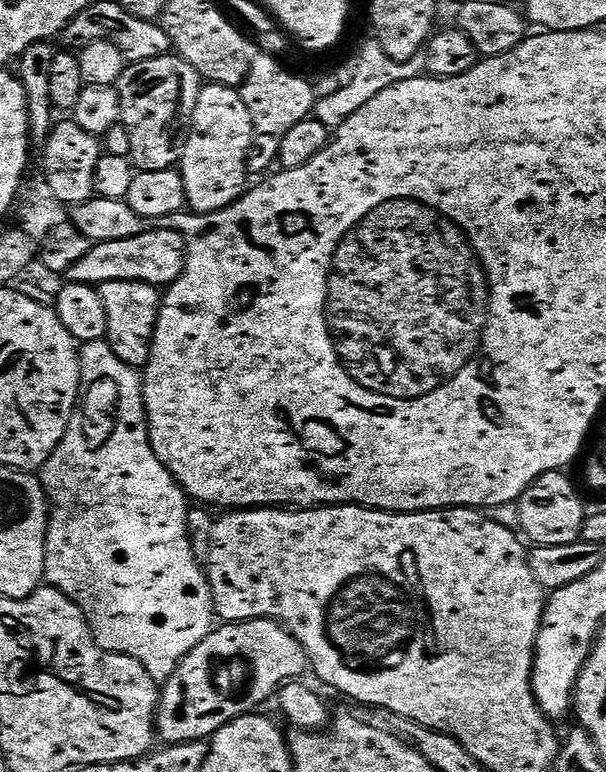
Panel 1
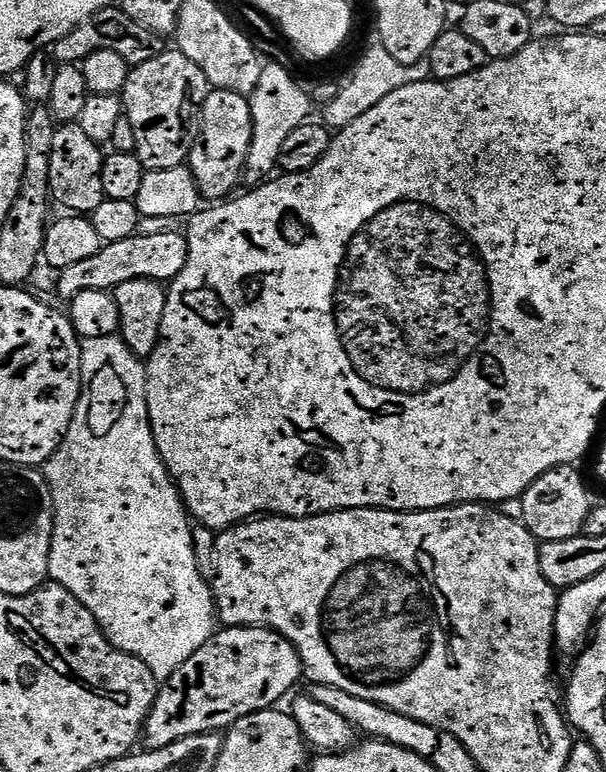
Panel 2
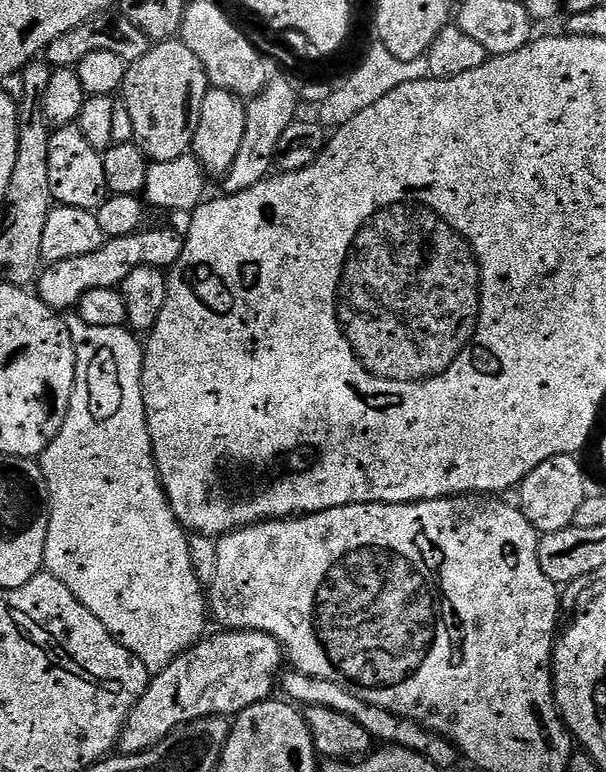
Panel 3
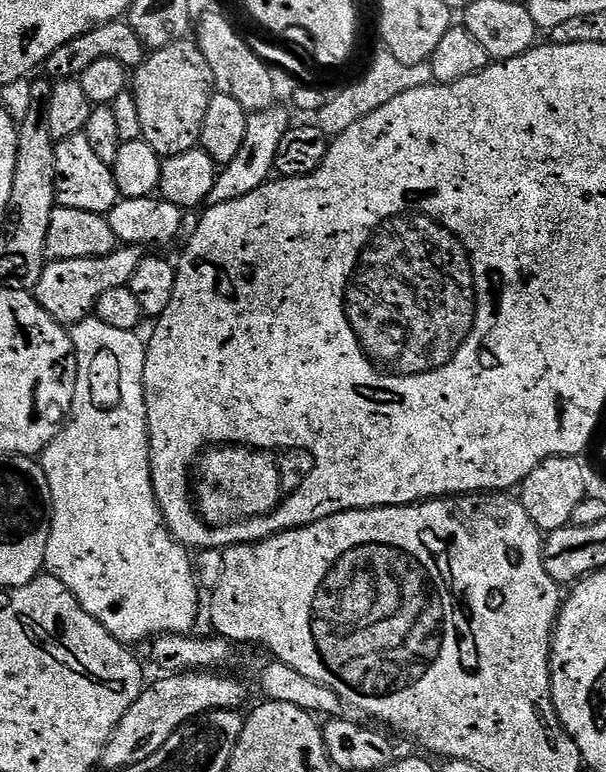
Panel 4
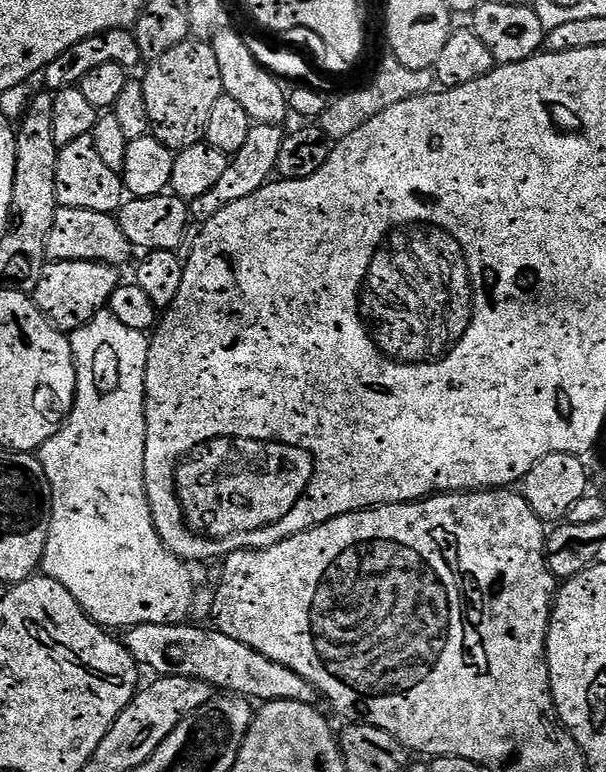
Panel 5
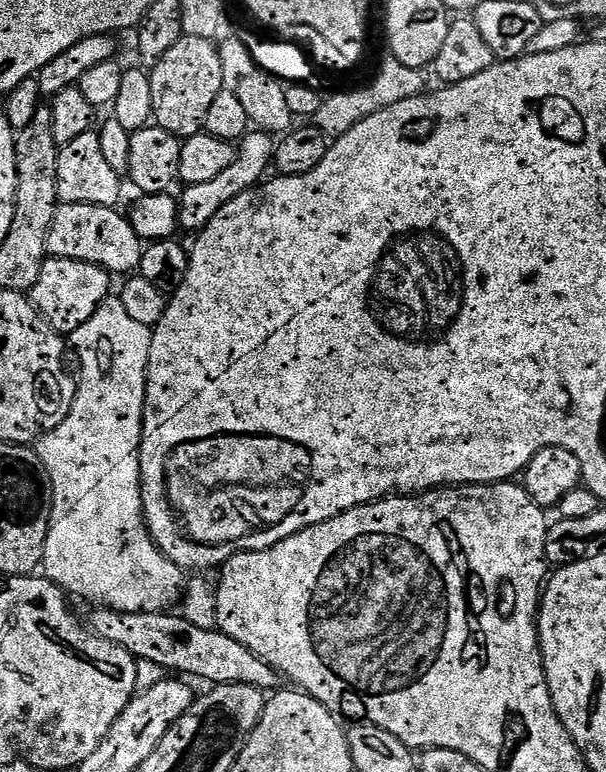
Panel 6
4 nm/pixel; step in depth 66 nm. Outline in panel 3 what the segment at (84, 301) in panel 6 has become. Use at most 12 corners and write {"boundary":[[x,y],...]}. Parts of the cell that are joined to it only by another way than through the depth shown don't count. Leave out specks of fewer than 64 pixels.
{"boundary":[[141,230],[49,264],[38,295],[57,312],[119,288],[139,267],[167,269],[168,236]]}

